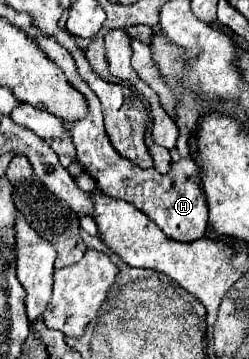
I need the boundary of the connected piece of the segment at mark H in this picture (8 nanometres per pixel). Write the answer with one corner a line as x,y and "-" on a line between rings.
36,40
36,42
50,56
50,60
62,68
68,82
88,100
86,116
72,122
70,132
72,132
72,142
76,146
76,158
84,166
84,172
94,178
96,188
110,198
134,204
138,210
150,216
158,224
158,228
172,240
194,242
194,240
204,238
206,228
208,228
208,202
200,186
200,174
196,172
198,170
196,162
192,158
182,158
180,162
172,164
172,168
166,174
156,172
154,168
144,170
138,164
128,162
128,158
120,156
110,144
104,124
102,124
100,100
76,72
76,64
70,52
66,48
60,48
56,40

